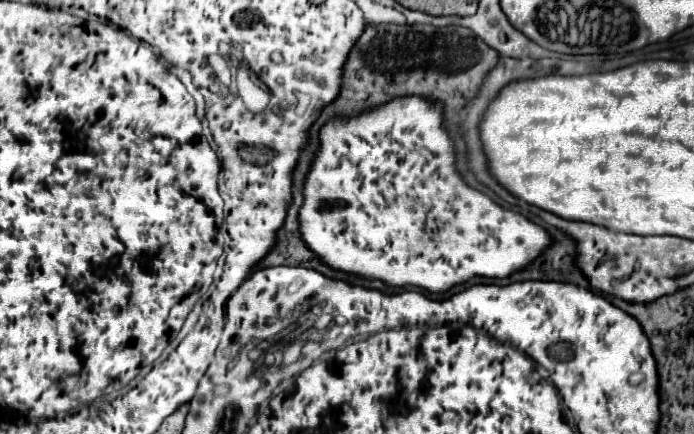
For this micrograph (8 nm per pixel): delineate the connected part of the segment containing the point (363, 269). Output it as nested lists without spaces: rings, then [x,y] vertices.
[[[396,98],[384,106],[378,106],[376,110],[368,110],[366,114],[360,114],[358,118],[350,120],[332,120],[320,130],[320,150],[312,164],[312,170],[306,180],[304,188],[304,206],[300,210],[300,234],[310,250],[314,250],[328,266],[344,272],[354,272],[364,278],[378,278],[390,286],[420,286],[430,292],[444,292],[450,290],[454,284],[466,282],[472,276],[486,276],[486,278],[506,278],[514,270],[524,268],[528,262],[532,262],[548,244],[550,238],[544,232],[544,228],[528,222],[524,216],[504,210],[498,204],[494,204],[484,194],[468,188],[460,176],[454,172],[454,152],[452,142],[442,128],[442,110],[440,106],[426,102],[422,98]]]

